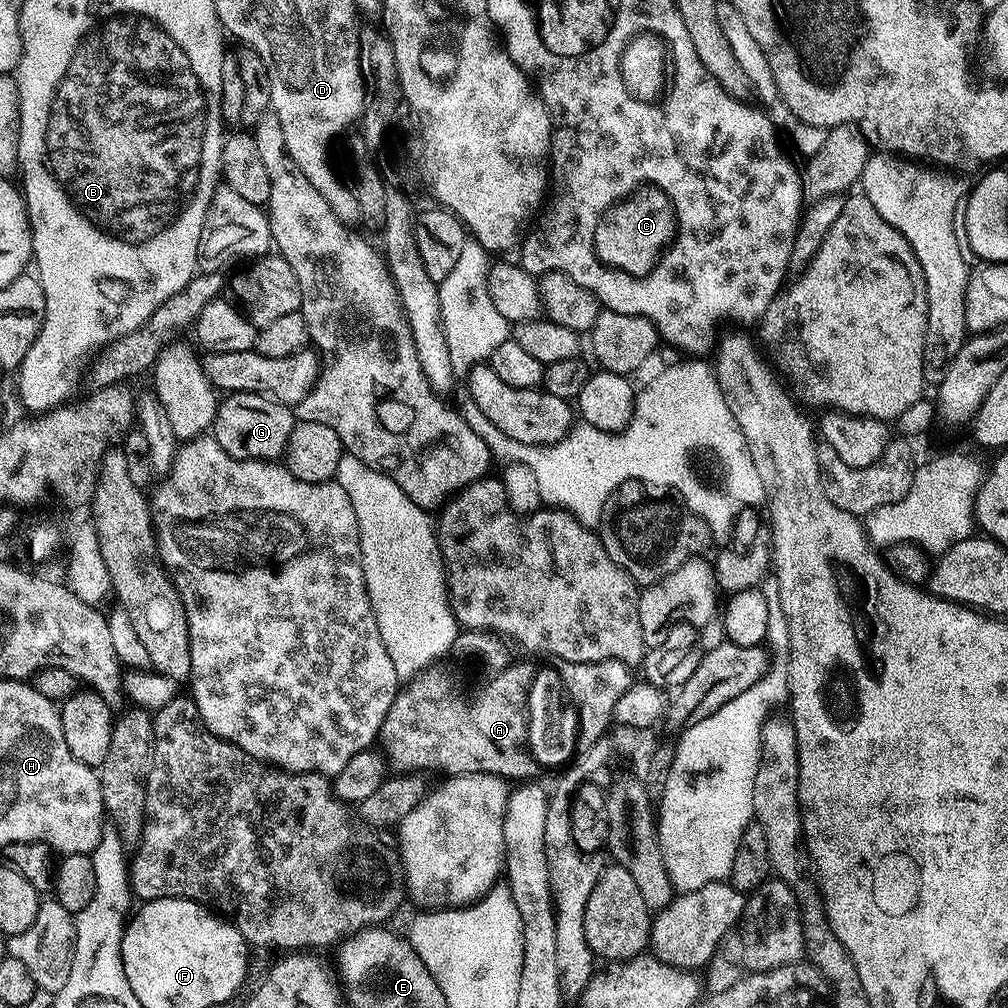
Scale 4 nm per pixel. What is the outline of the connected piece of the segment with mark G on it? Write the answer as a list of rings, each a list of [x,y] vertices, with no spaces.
[[[233,392],[219,401],[210,432],[218,446],[235,460],[276,462],[287,453],[293,423],[294,412],[289,405],[267,400],[258,394]]]

